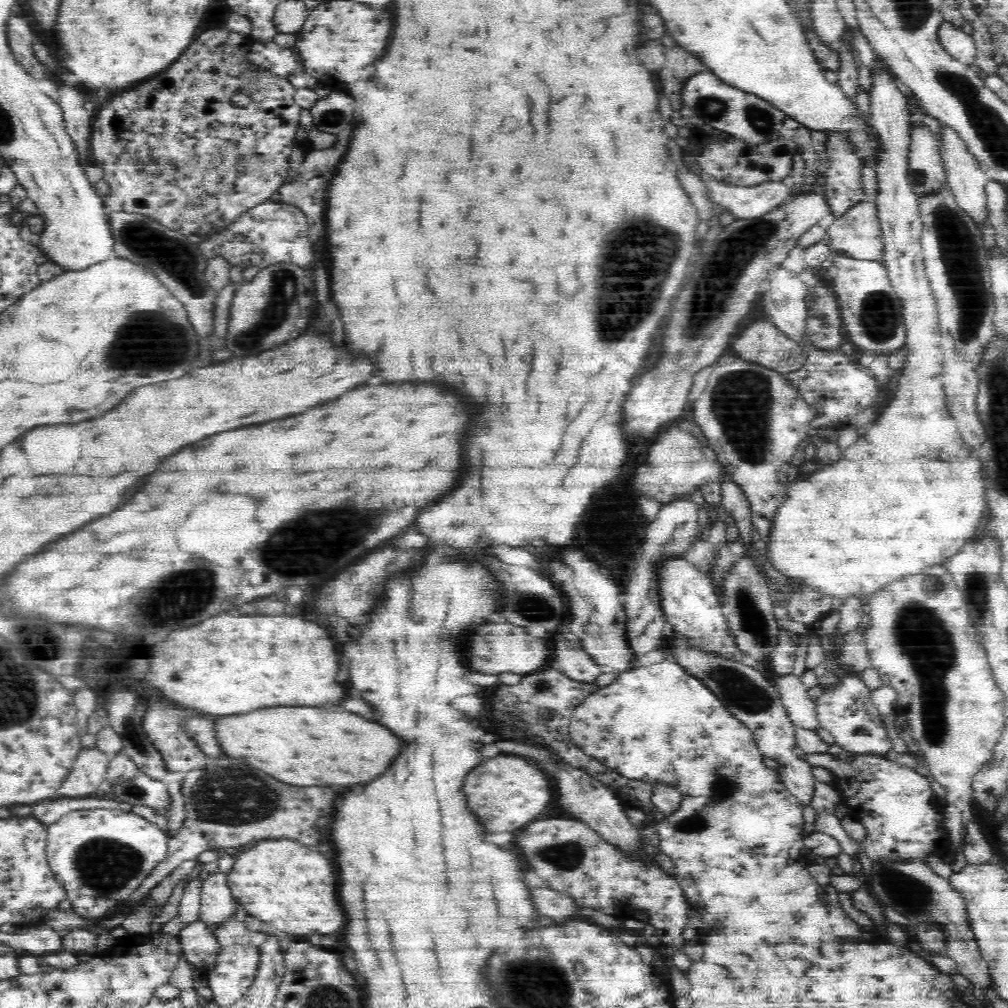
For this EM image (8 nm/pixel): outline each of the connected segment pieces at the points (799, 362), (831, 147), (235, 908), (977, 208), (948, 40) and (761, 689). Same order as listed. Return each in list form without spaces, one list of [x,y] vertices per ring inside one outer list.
[[[770,320],[750,324],[732,344],[742,360],[785,375],[806,364],[807,349]]]
[[[840,128],[840,130],[830,130],[827,135],[828,142],[825,144],[830,165],[825,172],[825,188],[833,207],[833,216],[836,217],[860,200],[871,200],[872,196],[864,192],[863,159],[859,155],[857,144],[852,141],[853,132],[849,128]]]
[[[219,872],[204,881],[201,890],[200,920],[206,924],[208,932],[215,934],[218,927],[234,916],[241,914],[241,904],[231,891],[227,874]]]
[[[942,124],[941,130],[943,134],[943,142],[940,142],[941,160],[945,164],[945,168],[948,169],[946,176],[948,176],[949,184],[952,185],[953,192],[956,192],[961,207],[965,208],[969,214],[973,214],[975,221],[979,223],[987,214],[984,187],[988,182],[988,177],[974,156],[970,156],[966,145],[959,139],[958,134]]]
[[[944,20],[938,28],[938,40],[946,52],[957,61],[968,65],[975,63],[977,48],[973,35]]]
[[[675,637],[671,642],[674,658],[680,666],[684,666],[692,676],[700,678],[720,700],[726,704],[728,712],[734,714],[740,722],[748,726],[754,736],[755,743],[762,755],[778,762],[778,774],[785,787],[793,793],[802,805],[811,805],[814,784],[817,781],[812,772],[812,765],[794,753],[797,746],[795,728],[797,727],[786,714],[777,687],[764,677],[764,672],[753,661],[742,656],[725,656],[713,649],[697,648],[689,637]]]

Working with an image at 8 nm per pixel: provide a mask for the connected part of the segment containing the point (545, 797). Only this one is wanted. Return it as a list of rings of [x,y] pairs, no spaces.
[[[494,756],[472,768],[462,780],[462,792],[466,808],[476,814],[486,832],[504,832],[526,824],[538,814],[546,815],[552,806],[552,793],[545,770],[534,761],[522,760],[520,756]]]

